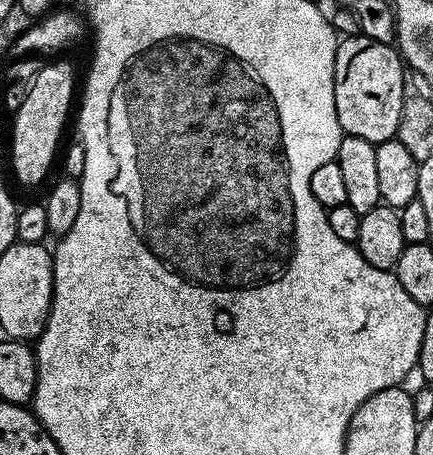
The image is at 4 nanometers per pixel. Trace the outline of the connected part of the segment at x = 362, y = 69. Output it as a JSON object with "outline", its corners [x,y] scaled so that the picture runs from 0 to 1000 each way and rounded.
{"outline":[[[838,77],[794,81],[776,103],[776,154],[771,156],[771,235],[781,244],[788,286],[806,301],[845,305],[861,314],[908,308],[938,211],[933,160],[938,163],[938,145],[921,114],[905,99],[873,95]]]}

